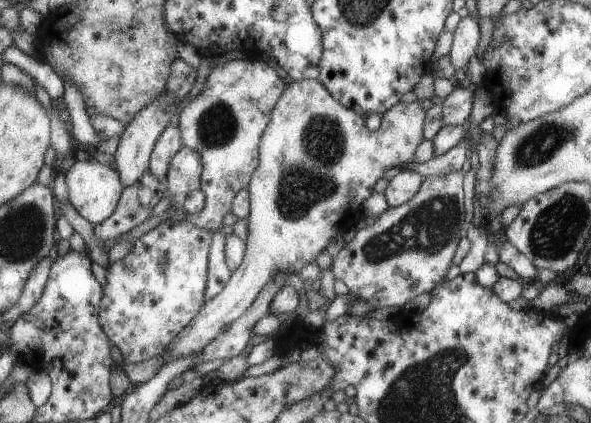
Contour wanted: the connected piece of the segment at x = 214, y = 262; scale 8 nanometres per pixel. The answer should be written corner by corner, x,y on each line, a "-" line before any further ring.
222,226
212,232
213,239
209,248
208,262
208,284
205,288
205,300
213,299
224,287
231,270
225,263
223,246
225,243
225,234
228,230

